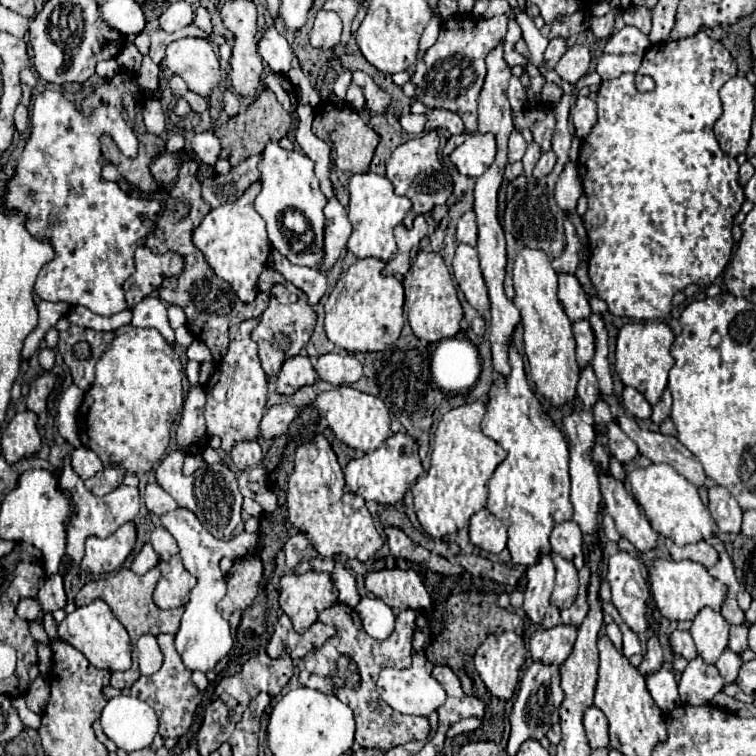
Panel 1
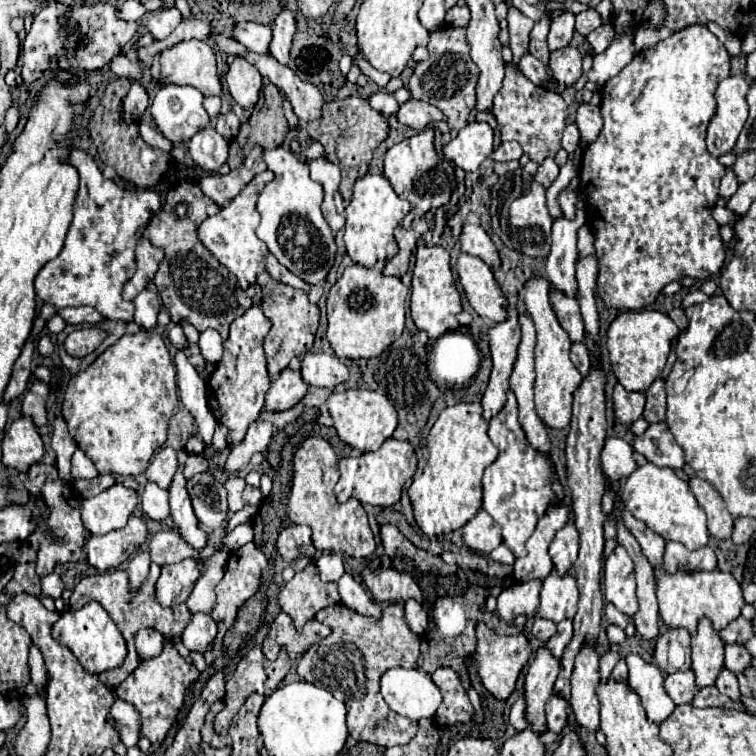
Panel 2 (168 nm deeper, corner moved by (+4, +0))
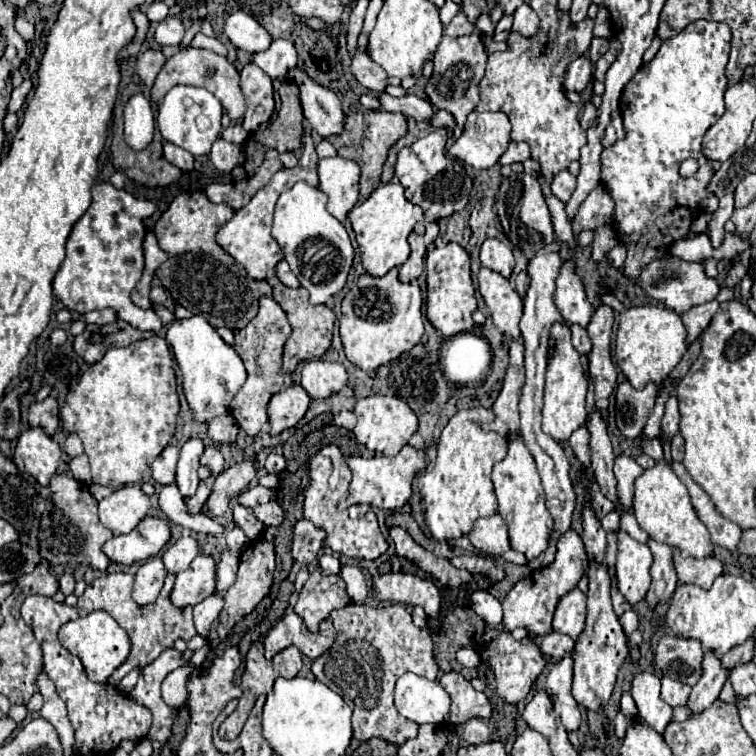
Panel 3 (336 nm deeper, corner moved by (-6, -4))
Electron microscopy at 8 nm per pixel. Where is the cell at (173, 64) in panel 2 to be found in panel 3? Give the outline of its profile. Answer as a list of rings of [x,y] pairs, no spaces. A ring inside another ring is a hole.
[[[187,47],[181,49],[179,53],[175,53],[173,57],[169,57],[161,69],[161,73],[157,75],[157,81],[151,89],[151,101],[155,105],[159,105],[163,101],[163,97],[167,95],[167,91],[175,85],[195,85],[195,87],[203,87],[207,91],[211,91],[223,105],[223,109],[229,113],[229,117],[233,121],[241,119],[245,115],[245,103],[243,103],[243,95],[239,89],[239,73],[237,69],[227,61],[227,57],[217,55],[209,49],[195,49],[195,47]]]

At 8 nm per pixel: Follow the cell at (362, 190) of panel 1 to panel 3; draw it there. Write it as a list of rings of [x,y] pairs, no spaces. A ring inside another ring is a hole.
[[[389,181],[385,185],[379,185],[369,199],[355,205],[349,213],[355,239],[359,243],[361,261],[367,273],[373,277],[383,277],[391,267],[399,267],[409,259],[409,243],[407,237],[413,231],[413,225],[423,219],[423,211],[419,205],[413,205],[405,199],[403,187],[399,181]]]

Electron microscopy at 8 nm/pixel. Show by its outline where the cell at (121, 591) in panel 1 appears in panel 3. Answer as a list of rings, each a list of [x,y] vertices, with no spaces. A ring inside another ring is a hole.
[[[107,573],[99,579],[95,579],[91,585],[87,585],[85,593],[79,597],[77,609],[79,615],[89,615],[95,609],[105,609],[109,615],[113,615],[113,619],[127,631],[129,639],[131,639],[131,653],[127,657],[127,663],[123,663],[111,677],[109,677],[109,685],[119,685],[119,681],[133,669],[137,667],[145,667],[149,663],[153,663],[161,651],[165,651],[167,647],[173,645],[175,639],[185,639],[189,641],[191,637],[197,635],[195,625],[193,625],[193,615],[191,615],[191,607],[173,607],[169,601],[169,593],[173,589],[175,583],[175,575],[167,573],[165,577],[165,585],[161,595],[157,597],[157,601],[153,605],[147,607],[139,607],[133,599],[131,599],[131,587],[133,587],[133,575],[129,573]]]

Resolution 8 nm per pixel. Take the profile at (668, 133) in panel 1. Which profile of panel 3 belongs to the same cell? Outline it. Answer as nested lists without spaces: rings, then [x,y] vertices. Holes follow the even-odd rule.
[[[693,21],[689,23],[679,35],[663,41],[657,55],[645,63],[639,73],[627,83],[621,93],[619,109],[623,115],[625,137],[615,141],[601,153],[601,185],[609,191],[615,201],[613,213],[613,229],[617,241],[625,245],[627,259],[623,263],[623,273],[629,281],[637,283],[641,269],[651,263],[653,259],[671,257],[669,247],[677,241],[689,239],[699,235],[691,229],[699,213],[703,211],[701,201],[705,197],[713,197],[707,183],[715,173],[711,161],[703,155],[703,135],[707,129],[723,115],[723,93],[727,91],[727,59],[729,59],[729,45],[731,45],[731,31],[725,23],[715,21]],[[685,159],[697,159],[699,171],[691,177],[679,175],[679,165]]]

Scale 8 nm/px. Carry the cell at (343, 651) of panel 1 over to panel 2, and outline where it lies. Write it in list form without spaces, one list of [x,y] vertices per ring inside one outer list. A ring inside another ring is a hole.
[[[341,603],[331,605],[321,609],[315,619],[329,625],[331,627],[331,635],[325,637],[323,641],[319,641],[317,645],[313,645],[311,649],[307,649],[297,665],[297,673],[303,681],[309,681],[313,685],[331,689],[331,691],[341,691],[345,697],[345,707],[347,707],[347,729],[349,735],[355,741],[367,741],[373,745],[381,745],[381,747],[395,747],[395,745],[407,745],[413,735],[417,733],[417,721],[405,719],[401,715],[397,715],[395,711],[387,709],[387,703],[383,701],[383,695],[379,691],[379,679],[381,675],[391,669],[391,667],[405,667],[405,669],[417,669],[417,657],[419,657],[419,635],[413,633],[405,621],[405,613],[403,613],[403,603],[389,603],[381,607],[383,615],[379,619],[375,617],[367,617],[361,615]]]

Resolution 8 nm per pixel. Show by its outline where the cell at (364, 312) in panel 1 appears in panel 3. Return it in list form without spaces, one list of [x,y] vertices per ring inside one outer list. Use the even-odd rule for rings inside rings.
[[[393,267],[383,277],[361,275],[341,303],[341,341],[347,359],[363,371],[377,369],[409,351],[423,337],[421,289],[415,283],[401,283]]]

